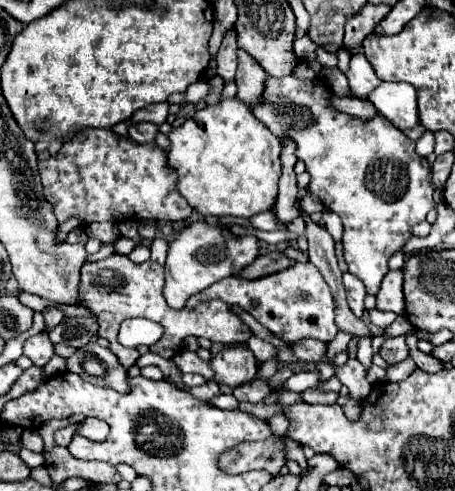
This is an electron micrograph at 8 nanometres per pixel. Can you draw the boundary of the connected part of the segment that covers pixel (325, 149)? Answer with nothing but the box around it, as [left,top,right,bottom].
[250,72,434,294]

